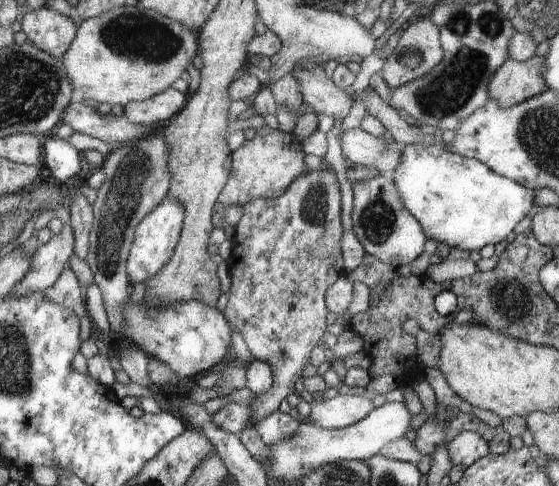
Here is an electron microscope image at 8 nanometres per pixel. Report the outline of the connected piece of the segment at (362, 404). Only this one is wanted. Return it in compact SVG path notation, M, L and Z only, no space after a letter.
M340 395L326 401L314 401L308 416L310 424L329 430L345 428L363 420L375 407L363 396Z

